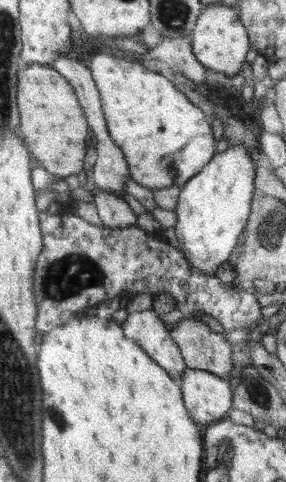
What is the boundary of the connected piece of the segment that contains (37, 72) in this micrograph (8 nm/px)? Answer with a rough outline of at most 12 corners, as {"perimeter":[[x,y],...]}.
{"perimeter":[[51,65],[18,71],[18,135],[56,178],[84,168],[86,117]]}

